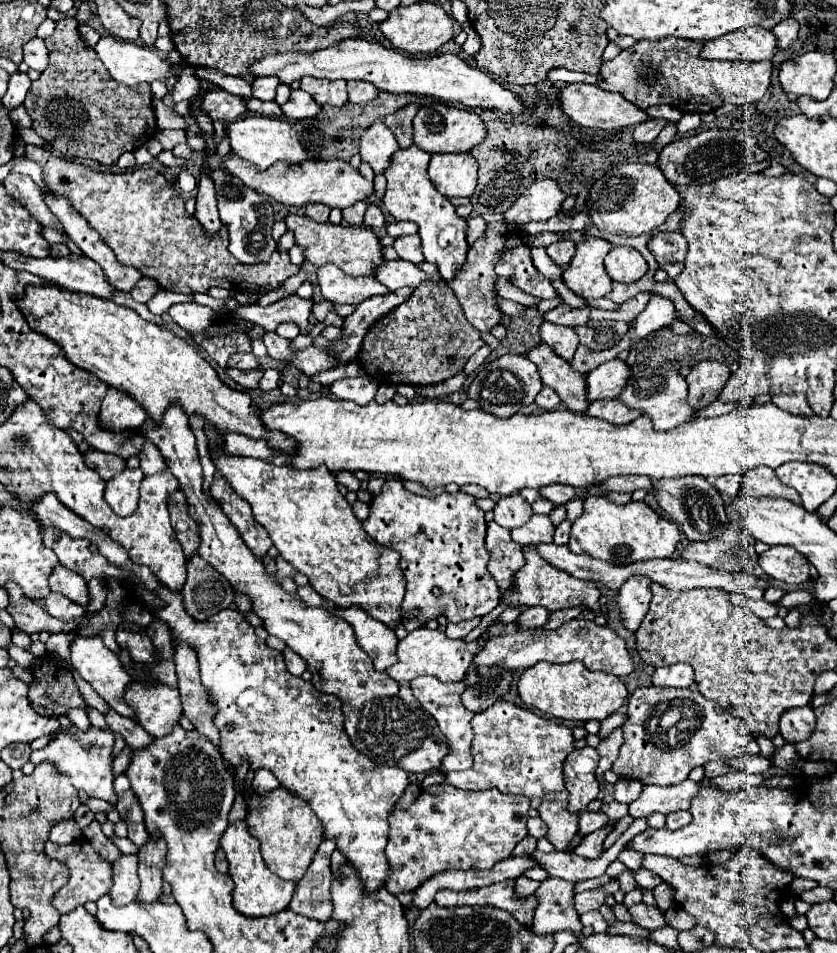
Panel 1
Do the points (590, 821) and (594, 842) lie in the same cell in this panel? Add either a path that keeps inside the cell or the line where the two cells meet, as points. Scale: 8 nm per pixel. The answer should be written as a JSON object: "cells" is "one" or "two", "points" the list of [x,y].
{"cells":"two","points":[[583,838],[586,838],[589,834],[591,834],[591,832],[596,832],[599,831],[601,828],[606,827]]}

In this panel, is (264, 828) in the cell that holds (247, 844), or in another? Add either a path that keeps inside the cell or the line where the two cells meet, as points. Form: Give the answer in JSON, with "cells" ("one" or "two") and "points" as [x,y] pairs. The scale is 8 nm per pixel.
{"cells":"two","points":[[246,820],[255,838],[258,838],[259,842],[261,842],[261,854],[269,870],[272,870],[279,878],[290,880],[296,885]]}

